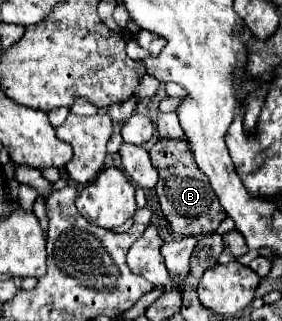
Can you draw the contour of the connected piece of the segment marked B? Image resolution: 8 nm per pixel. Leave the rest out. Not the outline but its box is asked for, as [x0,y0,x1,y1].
[149,139,227,237]

